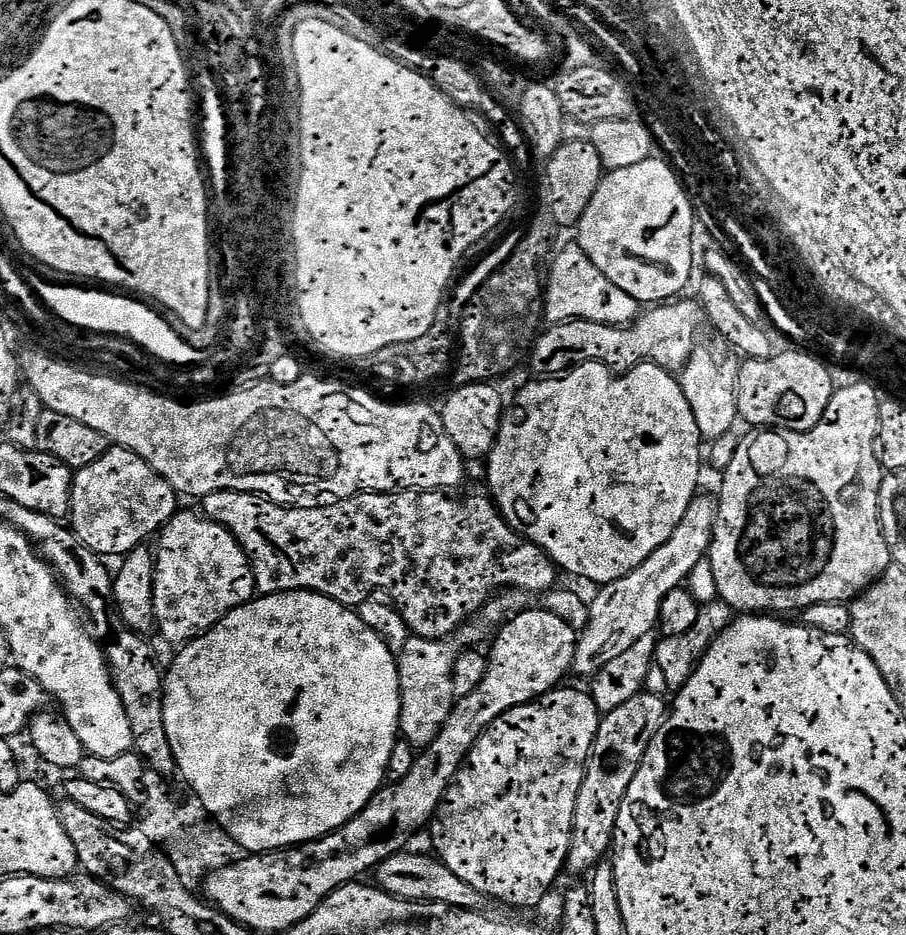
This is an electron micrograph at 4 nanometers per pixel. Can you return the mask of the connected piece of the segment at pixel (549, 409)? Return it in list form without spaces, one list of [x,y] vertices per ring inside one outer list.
[[[587,360],[584,364],[568,369],[559,378],[536,378],[516,396],[516,401],[507,405],[500,420],[498,438],[492,452],[486,458],[488,464],[488,484],[492,487],[491,499],[500,510],[500,515],[524,539],[536,544],[552,559],[557,569],[581,576],[595,586],[603,586],[630,574],[639,564],[646,562],[654,550],[658,550],[674,534],[682,514],[698,494],[700,484],[700,444],[702,437],[694,420],[694,411],[686,400],[679,379],[666,368],[651,362],[637,364],[629,372],[613,374],[605,364]]]

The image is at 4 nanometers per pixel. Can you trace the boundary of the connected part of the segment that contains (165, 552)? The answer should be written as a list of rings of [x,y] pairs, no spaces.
[[[177,511],[160,529],[160,545],[154,548],[154,624],[175,646],[196,639],[200,633],[213,628],[227,612],[257,595],[252,563],[234,534],[217,520],[196,512]]]

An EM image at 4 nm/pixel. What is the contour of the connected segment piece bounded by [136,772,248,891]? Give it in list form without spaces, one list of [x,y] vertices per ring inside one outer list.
[[[145,772],[142,776],[144,794],[140,802],[142,810],[140,812],[139,809],[136,827],[142,830],[142,834],[144,834],[146,838],[149,838],[150,841],[158,845],[158,847],[168,855],[171,864],[178,870],[182,884],[186,886],[187,889],[197,891],[203,885],[204,880],[212,875],[213,872],[244,861],[248,853],[244,847],[240,846],[238,842],[235,842],[234,838],[230,837],[230,834],[227,834],[226,830],[221,827],[219,823],[212,819],[208,811],[201,806],[199,801],[189,800],[190,802],[186,803],[183,807],[178,807],[177,804],[164,793],[164,784],[161,779],[163,779],[163,777],[156,772]]]

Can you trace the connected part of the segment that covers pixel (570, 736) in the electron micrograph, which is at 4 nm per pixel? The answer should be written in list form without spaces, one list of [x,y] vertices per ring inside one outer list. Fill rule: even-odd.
[[[557,686],[539,700],[520,704],[499,716],[470,750],[466,766],[452,781],[430,821],[438,859],[485,898],[493,896],[516,908],[532,908],[542,903],[560,871],[565,871],[576,822],[578,790],[602,719],[587,691],[564,687]]]

